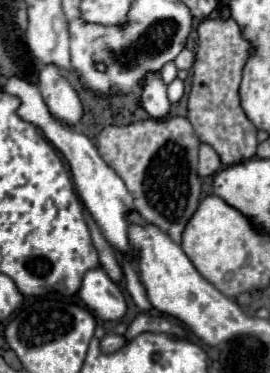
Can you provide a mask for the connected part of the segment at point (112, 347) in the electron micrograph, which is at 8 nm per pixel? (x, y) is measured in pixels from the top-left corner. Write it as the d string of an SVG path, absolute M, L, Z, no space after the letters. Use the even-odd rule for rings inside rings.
M106 334L100 342L100 348L102 352L116 352L118 348L122 348L126 344L126 338L124 336L118 336L118 334Z

